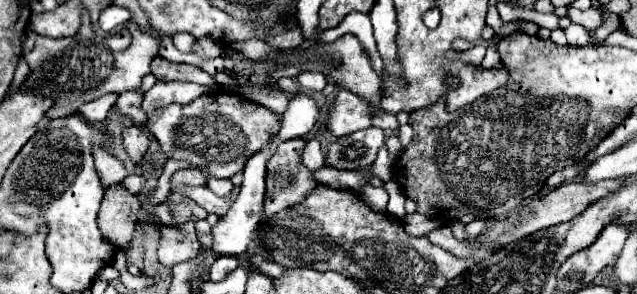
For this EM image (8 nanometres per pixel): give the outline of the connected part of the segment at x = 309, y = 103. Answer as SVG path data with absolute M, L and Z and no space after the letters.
M302 92L292 94L288 108L284 112L280 134L278 134L280 140L306 136L310 130L314 130L318 118L320 118L320 108L312 96L302 94Z

